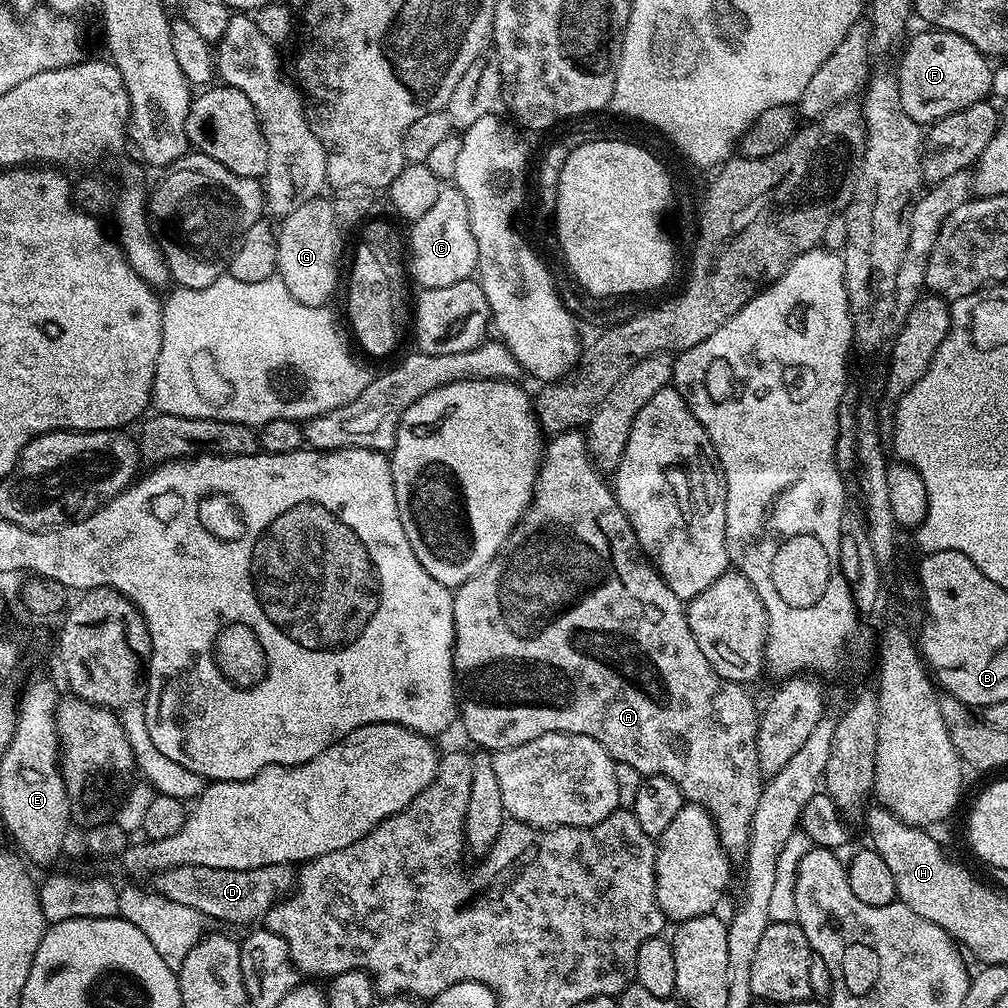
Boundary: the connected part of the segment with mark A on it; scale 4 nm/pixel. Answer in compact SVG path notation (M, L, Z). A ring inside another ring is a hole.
M583 431L555 433L547 441L540 461L540 474L536 477L536 491L532 494L532 502L525 510L524 516L506 538L500 553L482 571L474 574L474 578L462 582L460 587L452 592L456 635L452 647L452 673L456 679L459 723L464 723L464 732L477 744L477 749L487 750L492 754L501 752L503 748L522 746L542 734L551 732L569 732L594 738L594 742L604 747L617 764L634 766L634 770L638 770L641 777L670 778L674 786L682 790L687 803L701 804L710 814L728 859L733 862L743 861L750 842L750 822L754 822L754 810L758 806L762 787L756 745L760 725L758 704L756 708L745 685L722 678L722 674L718 674L718 670L714 670L714 666L706 662L706 654L698 650L698 642L694 642L694 634L688 625L685 601L676 597L674 590L666 586L660 573L652 567L651 560L644 555L640 543L636 541L636 535L626 514L618 506L615 491L610 487L609 481L607 484L604 480L607 480L605 473L596 467Z

